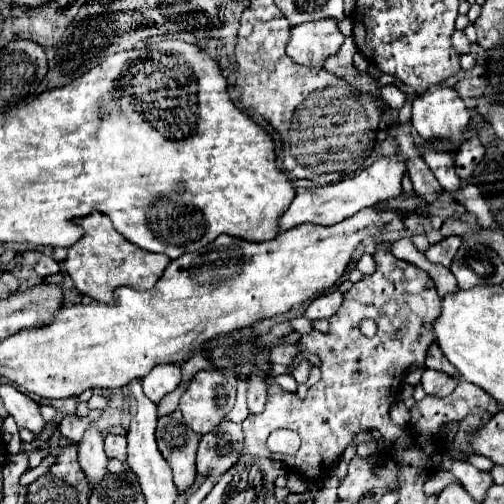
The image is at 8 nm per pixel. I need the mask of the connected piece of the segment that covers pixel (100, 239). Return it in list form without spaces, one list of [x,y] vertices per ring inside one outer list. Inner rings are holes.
[[[90,213],[76,221],[86,235],[68,249],[68,259],[64,261],[68,275],[72,277],[76,289],[96,301],[110,303],[112,289],[128,285],[132,289],[150,289],[162,277],[164,269],[168,267],[170,259],[162,253],[148,253],[128,239],[124,239],[114,227],[112,221],[102,213]]]

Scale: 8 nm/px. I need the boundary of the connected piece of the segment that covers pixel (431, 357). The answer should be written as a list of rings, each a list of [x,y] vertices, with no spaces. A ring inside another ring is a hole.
[[[436,341],[430,343],[430,347],[428,347],[426,367],[428,369],[436,369],[436,371],[444,371],[444,373],[448,373],[452,377],[460,377],[458,371],[452,367],[452,363],[448,363],[448,359],[444,359],[444,353],[440,351],[440,347],[436,347]]]

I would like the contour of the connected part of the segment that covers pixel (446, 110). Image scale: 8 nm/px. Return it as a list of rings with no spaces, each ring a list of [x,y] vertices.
[[[430,87],[412,103],[412,127],[424,139],[460,143],[470,117],[454,87]]]

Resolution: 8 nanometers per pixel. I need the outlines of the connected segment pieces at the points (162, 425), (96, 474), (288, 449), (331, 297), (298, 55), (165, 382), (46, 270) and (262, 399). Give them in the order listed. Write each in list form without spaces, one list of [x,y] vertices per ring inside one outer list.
[[[174,411],[172,415],[158,419],[156,439],[162,457],[174,471],[174,483],[178,491],[186,493],[196,479],[194,459],[200,437],[190,427],[186,427],[182,413]]]
[[[92,423],[82,441],[78,443],[78,463],[90,481],[90,487],[100,483],[108,475],[108,457],[104,453],[104,439],[98,427]]]
[[[280,429],[274,431],[268,437],[268,449],[274,453],[284,453],[284,455],[294,455],[300,449],[300,437],[294,431],[288,429]]]
[[[330,291],[326,295],[316,297],[310,303],[310,307],[306,309],[304,317],[308,317],[308,319],[330,319],[340,309],[340,303],[342,303],[342,293]]]
[[[322,19],[292,27],[286,53],[290,59],[294,59],[294,63],[322,69],[324,59],[336,55],[342,43],[344,43],[344,35],[340,33],[336,21]]]
[[[158,365],[154,367],[144,379],[142,379],[142,387],[144,387],[144,395],[148,399],[152,399],[154,403],[158,403],[166,393],[174,391],[180,383],[180,365]]]
[[[42,255],[40,261],[36,263],[36,273],[38,273],[40,277],[54,275],[54,273],[58,273],[58,263],[56,263],[50,255]]]
[[[252,375],[248,381],[248,413],[258,415],[266,403],[266,383],[262,375]]]

